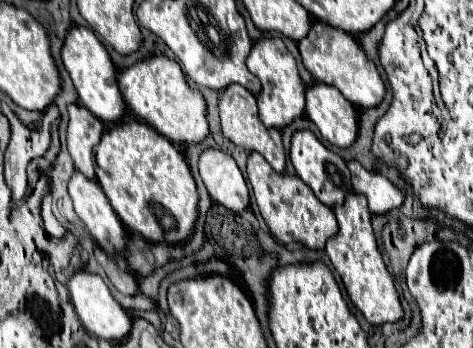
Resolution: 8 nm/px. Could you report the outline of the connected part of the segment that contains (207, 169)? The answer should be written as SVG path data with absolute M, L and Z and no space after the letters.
M206 149L200 155L200 177L210 197L232 209L244 211L248 207L248 187L236 161L220 149Z

